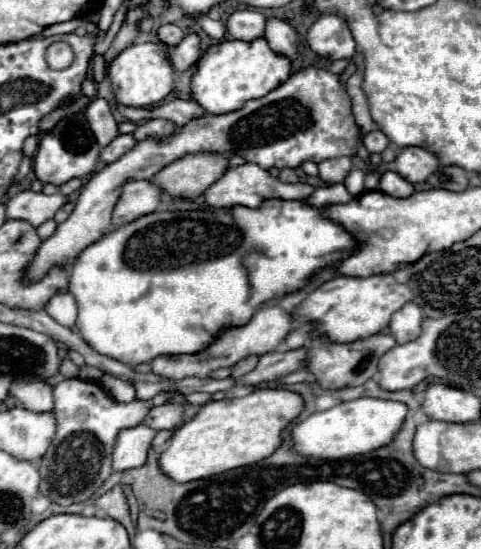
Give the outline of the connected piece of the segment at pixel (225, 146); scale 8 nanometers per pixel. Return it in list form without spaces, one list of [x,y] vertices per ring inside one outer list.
[[[317,60],[315,66],[297,70],[279,88],[267,96],[249,100],[241,110],[191,120],[179,132],[165,140],[143,140],[133,150],[123,154],[117,162],[107,164],[97,172],[81,190],[71,216],[57,224],[55,232],[41,242],[31,264],[25,268],[25,280],[41,280],[49,268],[67,268],[73,260],[93,242],[97,242],[111,226],[111,212],[121,196],[123,184],[131,180],[149,180],[161,168],[173,160],[193,152],[221,152],[225,156],[239,154],[247,162],[259,164],[261,168],[297,168],[301,162],[311,160],[319,164],[327,158],[353,156],[361,134],[351,114],[351,98],[339,84],[339,76],[331,74],[327,60]]]

